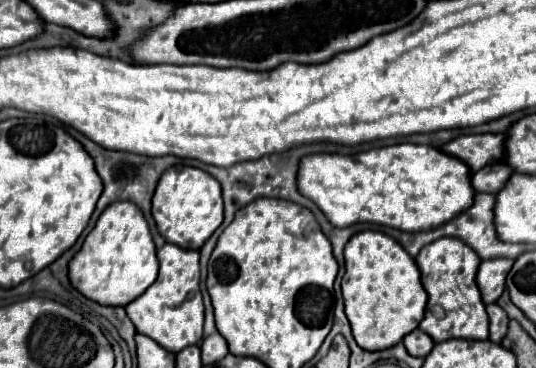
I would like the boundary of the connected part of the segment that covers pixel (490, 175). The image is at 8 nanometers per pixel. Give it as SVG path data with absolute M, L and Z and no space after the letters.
M497 162L497 164L489 164L485 168L481 168L479 172L473 174L471 182L473 182L473 188L477 192L491 192L491 194L497 194L509 180L509 176L513 174L513 168L507 164L507 162Z

